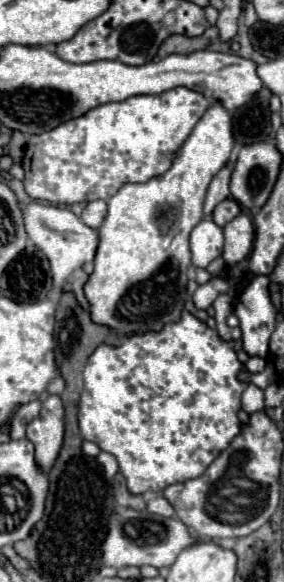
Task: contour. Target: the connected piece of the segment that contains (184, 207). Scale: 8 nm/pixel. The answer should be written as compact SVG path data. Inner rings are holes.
M215 100L181 144L165 174L143 184L125 184L107 200L109 214L99 228L95 270L85 284L93 322L111 326L117 334L133 334L161 330L163 324L179 320L187 300L189 234L203 218L203 202L213 176L231 162L231 150L231 116Z

